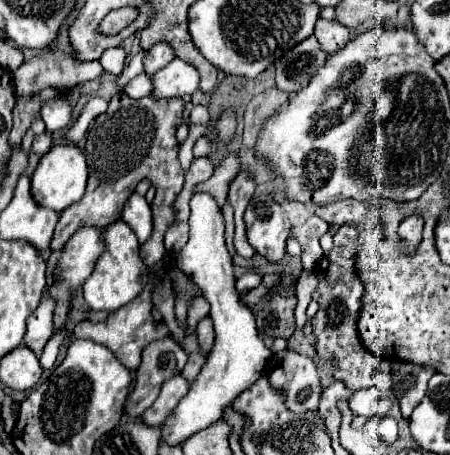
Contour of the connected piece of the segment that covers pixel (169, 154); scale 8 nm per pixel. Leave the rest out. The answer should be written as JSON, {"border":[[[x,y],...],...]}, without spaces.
{"border":[[[124,92],[112,96],[110,106],[104,114],[94,120],[92,130],[86,134],[86,160],[88,160],[88,188],[80,202],[68,206],[56,224],[50,248],[60,250],[68,242],[68,238],[82,226],[106,228],[114,220],[120,218],[122,206],[128,196],[134,192],[136,184],[144,178],[152,182],[156,188],[156,198],[152,204],[154,232],[146,244],[140,246],[140,258],[146,266],[158,264],[164,254],[164,234],[168,226],[174,222],[174,200],[184,184],[184,170],[178,162],[178,140],[176,128],[182,124],[184,102],[180,98],[170,100],[154,100],[146,96],[142,100],[132,100]]]}

